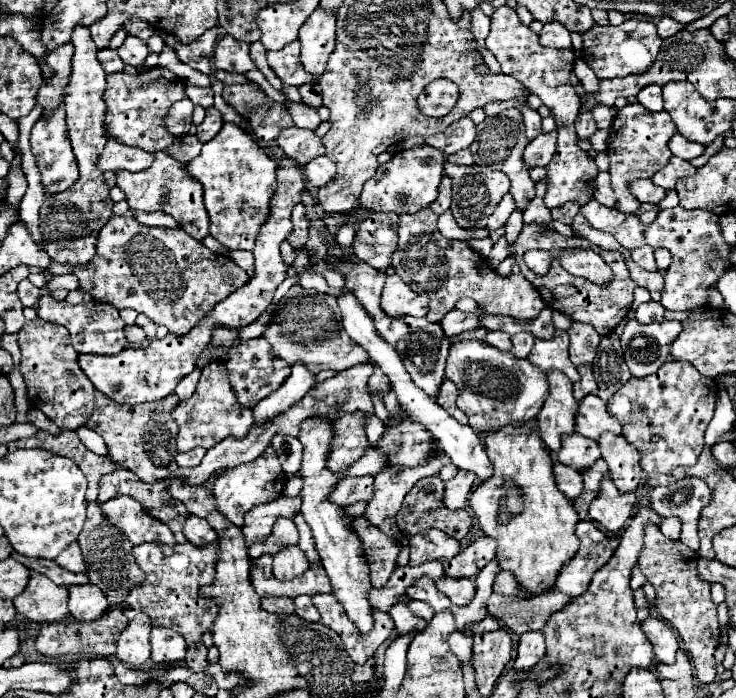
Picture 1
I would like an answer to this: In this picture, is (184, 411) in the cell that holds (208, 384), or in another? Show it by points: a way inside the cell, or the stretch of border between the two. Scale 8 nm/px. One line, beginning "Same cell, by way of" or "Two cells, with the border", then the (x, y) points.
Same cell, by way of (198, 399)

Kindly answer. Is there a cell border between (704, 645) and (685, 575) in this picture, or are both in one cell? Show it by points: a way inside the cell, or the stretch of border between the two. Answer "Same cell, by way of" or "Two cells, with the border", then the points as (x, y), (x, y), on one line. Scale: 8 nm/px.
Same cell, by way of (689, 605)

